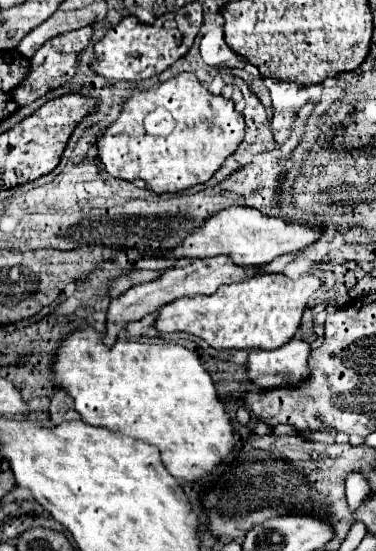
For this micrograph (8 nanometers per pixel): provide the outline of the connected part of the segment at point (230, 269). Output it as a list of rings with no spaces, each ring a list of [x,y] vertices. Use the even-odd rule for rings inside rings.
[[[216,256],[216,258],[206,258],[206,260],[190,260],[186,266],[182,268],[172,268],[172,270],[164,270],[162,276],[154,282],[144,282],[144,284],[136,284],[130,290],[126,290],[124,294],[120,294],[118,298],[114,298],[110,302],[108,308],[108,330],[104,336],[104,342],[108,346],[112,346],[116,342],[116,338],[120,336],[120,332],[124,330],[126,322],[130,320],[140,320],[146,314],[158,312],[162,304],[172,302],[176,298],[184,298],[184,296],[196,296],[196,294],[214,294],[214,290],[222,284],[232,284],[232,282],[240,282],[246,278],[252,278],[258,274],[258,268],[240,268],[236,266],[230,258],[224,256]]]

